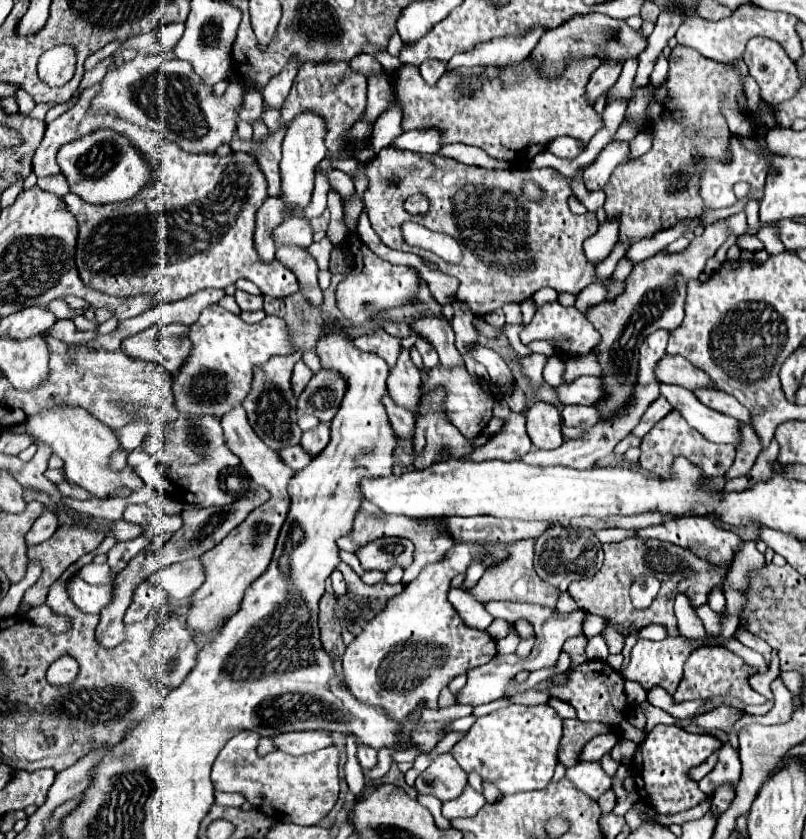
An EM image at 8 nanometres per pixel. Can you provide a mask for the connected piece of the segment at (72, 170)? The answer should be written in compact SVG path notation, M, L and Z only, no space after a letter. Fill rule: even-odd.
M96 129L80 139L62 145L56 161L70 183L70 191L96 205L126 201L134 197L144 185L152 181L156 173L156 165L142 153L138 153L138 149L126 135L114 129Z

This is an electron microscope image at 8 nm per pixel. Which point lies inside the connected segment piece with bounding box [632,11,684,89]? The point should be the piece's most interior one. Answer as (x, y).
(669, 21)

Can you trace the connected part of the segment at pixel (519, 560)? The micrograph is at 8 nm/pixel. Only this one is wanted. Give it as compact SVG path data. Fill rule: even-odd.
M518 539L506 543L508 555L500 561L494 561L482 575L482 579L468 589L468 593L482 605L490 601L510 601L510 603L536 603L554 609L554 603L558 599L558 589L550 587L548 583L542 583L540 577L534 571L532 557L534 557L534 539Z

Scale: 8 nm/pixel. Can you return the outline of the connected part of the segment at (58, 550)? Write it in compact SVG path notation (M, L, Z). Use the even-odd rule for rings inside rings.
M58 527L56 533L40 543L40 545L34 545L28 549L28 557L30 559L38 559L42 563L42 575L40 579L24 593L22 597L22 603L24 605L30 605L30 607L38 607L38 605L44 605L46 603L46 595L48 595L48 587L68 569L68 565L72 565L78 557L82 557L84 553L90 553L92 549L96 549L100 543L102 543L104 535L98 535L98 531L86 531L86 529L70 529L70 527Z

